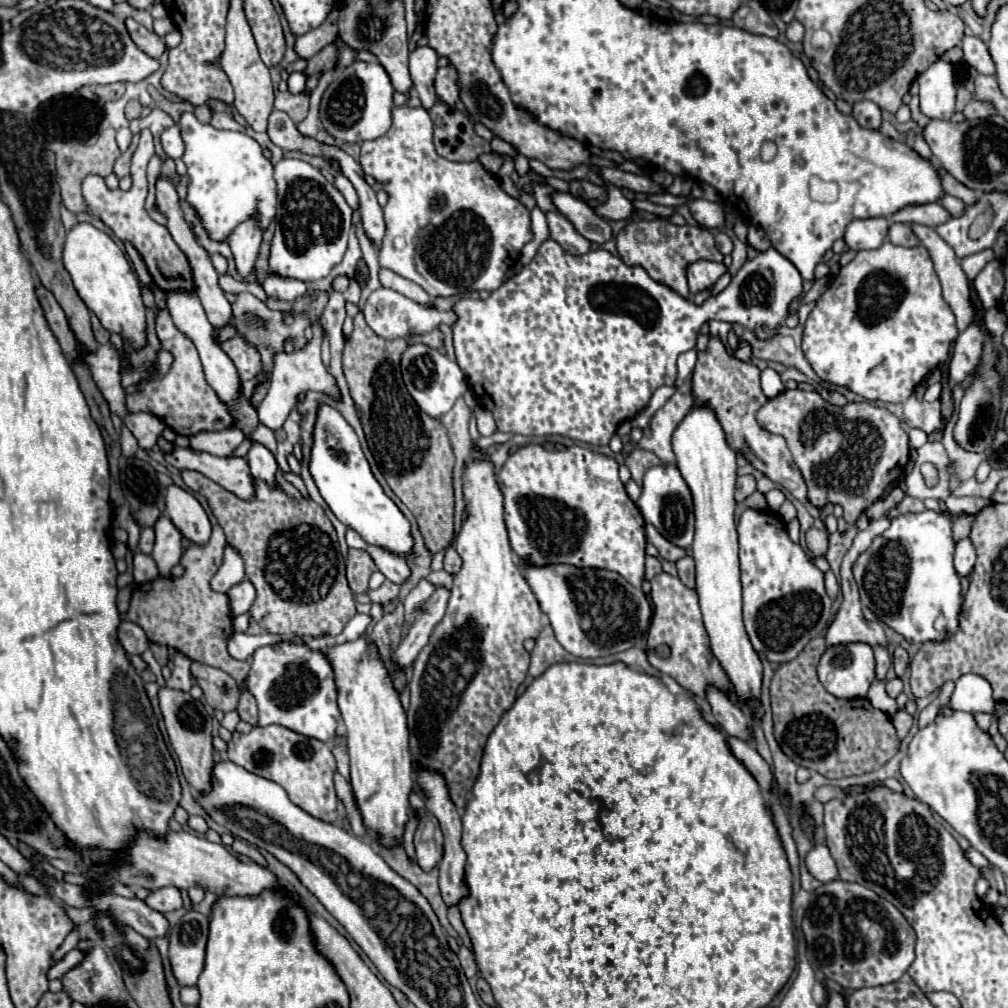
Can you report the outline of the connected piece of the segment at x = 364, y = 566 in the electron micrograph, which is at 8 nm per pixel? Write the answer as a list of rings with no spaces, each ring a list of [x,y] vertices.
[[[348,550],[348,558],[346,558],[346,574],[348,574],[348,584],[352,588],[352,592],[362,594],[368,590],[368,578],[374,572],[372,566],[372,558],[370,554],[362,552],[362,550]]]

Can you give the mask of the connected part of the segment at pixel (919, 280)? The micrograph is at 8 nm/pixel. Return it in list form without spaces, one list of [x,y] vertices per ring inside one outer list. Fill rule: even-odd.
[[[884,242],[876,250],[860,250],[854,260],[840,268],[838,276],[816,300],[804,328],[802,350],[814,372],[832,384],[846,386],[866,400],[880,402],[904,402],[914,394],[922,378],[936,366],[944,364],[950,356],[952,342],[956,340],[956,320],[950,306],[942,298],[940,280],[932,268],[930,254],[924,246],[902,248],[892,242]],[[862,304],[872,304],[872,322],[862,318]]]

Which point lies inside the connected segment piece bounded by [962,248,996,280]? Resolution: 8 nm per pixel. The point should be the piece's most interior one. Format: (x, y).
(973, 264)

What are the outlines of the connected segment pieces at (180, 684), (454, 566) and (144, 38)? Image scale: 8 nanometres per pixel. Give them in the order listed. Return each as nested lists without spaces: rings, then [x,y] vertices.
[[[180,652],[174,656],[174,670],[172,670],[172,676],[166,682],[166,686],[174,688],[174,690],[182,690],[182,692],[188,692],[190,686],[192,686],[190,660],[184,654],[180,654]]]
[[[452,544],[446,546],[446,552],[444,552],[444,570],[450,572],[450,574],[456,574],[462,566],[462,560],[458,556],[458,552],[452,548]]]
[[[126,18],[126,28],[128,28],[128,32],[130,32],[130,38],[134,40],[134,44],[142,50],[142,52],[146,52],[148,56],[152,56],[152,58],[160,58],[162,56],[162,52],[164,52],[164,40],[160,38],[160,36],[156,36],[154,32],[150,32],[150,30],[146,30],[142,24],[138,24],[138,22],[134,22],[132,18]]]

